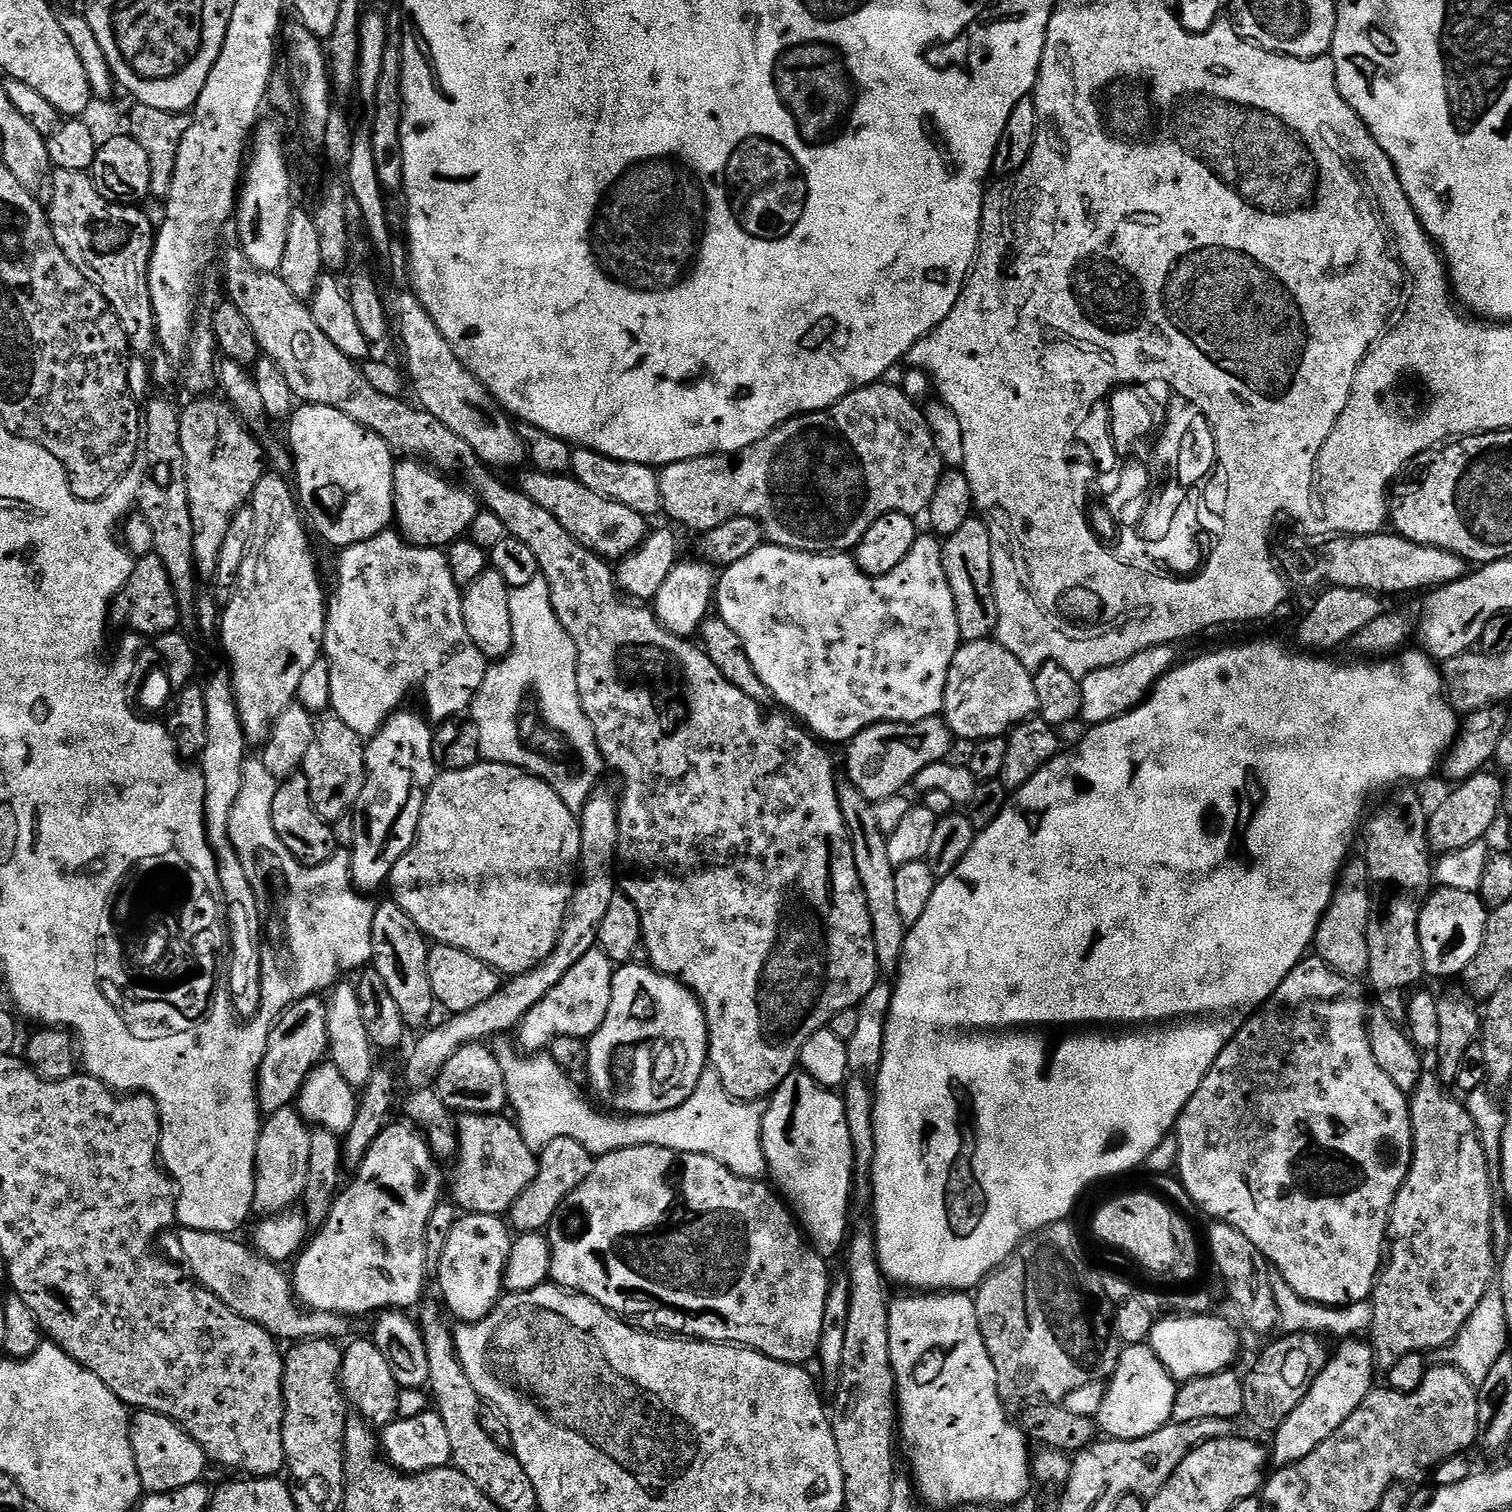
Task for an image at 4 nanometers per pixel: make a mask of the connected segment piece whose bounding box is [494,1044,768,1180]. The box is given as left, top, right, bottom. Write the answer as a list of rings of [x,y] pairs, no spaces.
[[[500,1044],[495,1045],[494,1051],[506,1073],[504,1085],[508,1088],[508,1103],[511,1111],[516,1111],[514,1123],[532,1152],[539,1154],[556,1138],[574,1138],[574,1142],[581,1143],[594,1158],[623,1148],[658,1146],[675,1152],[709,1156],[747,1180],[760,1180],[768,1172],[761,1140],[765,1109],[756,1102],[732,1099],[710,1066],[705,1068],[694,1094],[674,1110],[649,1116],[599,1116],[576,1093],[571,1078],[567,1076],[569,1073],[548,1054],[516,1056],[517,1049],[513,1048]]]

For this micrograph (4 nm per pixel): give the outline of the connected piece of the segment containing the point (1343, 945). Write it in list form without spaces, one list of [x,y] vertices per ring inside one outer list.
[[[1352,858],[1345,863],[1336,886],[1332,904],[1320,920],[1314,941],[1315,955],[1329,964],[1334,971],[1353,978],[1367,977],[1370,966],[1368,923],[1372,920],[1374,892],[1370,887],[1368,867],[1362,858]]]

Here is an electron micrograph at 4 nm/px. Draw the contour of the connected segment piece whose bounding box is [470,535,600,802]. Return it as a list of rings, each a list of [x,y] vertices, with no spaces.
[[[504,536],[502,542],[490,550],[490,566],[498,570],[502,578],[506,578],[511,589],[510,618],[514,626],[514,642],[503,660],[489,663],[486,678],[482,678],[482,686],[478,686],[478,694],[470,709],[470,718],[474,726],[478,726],[480,759],[489,764],[521,768],[528,775],[537,776],[548,783],[558,798],[575,801],[575,796],[580,792],[580,783],[584,780],[583,774],[571,772],[547,760],[543,751],[529,747],[522,735],[520,711],[524,708],[528,692],[536,691],[536,700],[544,715],[543,723],[557,737],[565,736],[568,739],[578,759],[586,759],[588,752],[593,758],[599,757],[594,726],[590,726],[590,718],[586,718],[586,710],[582,710],[582,698],[578,694],[576,644],[562,622],[558,622],[558,614],[550,602],[548,583],[540,575],[538,558],[534,558],[533,551],[525,543],[518,542],[518,538],[513,536]]]

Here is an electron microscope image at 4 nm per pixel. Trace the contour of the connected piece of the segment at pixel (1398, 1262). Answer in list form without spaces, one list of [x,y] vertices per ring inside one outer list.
[[[1425,1074],[1410,1093],[1412,1165],[1392,1203],[1386,1259],[1370,1297],[1374,1310],[1370,1343],[1380,1370],[1392,1368],[1406,1354],[1427,1354],[1451,1344],[1498,1276],[1498,1257],[1491,1234],[1494,1176],[1488,1173],[1490,1161],[1465,1105],[1447,1091],[1451,1092],[1439,1075]]]

